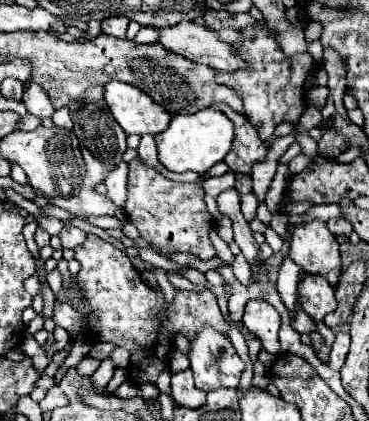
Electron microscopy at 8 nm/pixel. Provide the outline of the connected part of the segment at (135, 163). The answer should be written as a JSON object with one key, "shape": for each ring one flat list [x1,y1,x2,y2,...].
{"shape":[[134,158,130,162,128,200,124,212,128,214,128,220,140,230,142,238,150,240,162,252,186,252,202,260,210,260,216,254,208,236,214,226,214,218,204,202,204,180,206,176,200,176,196,182,174,182,156,168,146,166,140,158]]}

